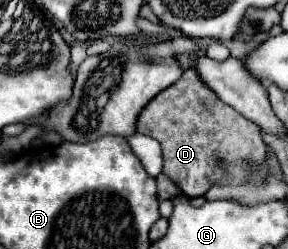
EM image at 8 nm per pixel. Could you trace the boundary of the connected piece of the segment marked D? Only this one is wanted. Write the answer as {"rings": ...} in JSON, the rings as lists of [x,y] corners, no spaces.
{"rings":[[[195,68],[185,70],[175,84],[159,92],[141,110],[137,132],[161,142],[165,158],[163,174],[167,174],[189,198],[203,196],[211,186],[253,184],[241,162],[249,160],[255,166],[263,166],[267,160],[261,128],[219,100],[217,94],[201,82]]]}

